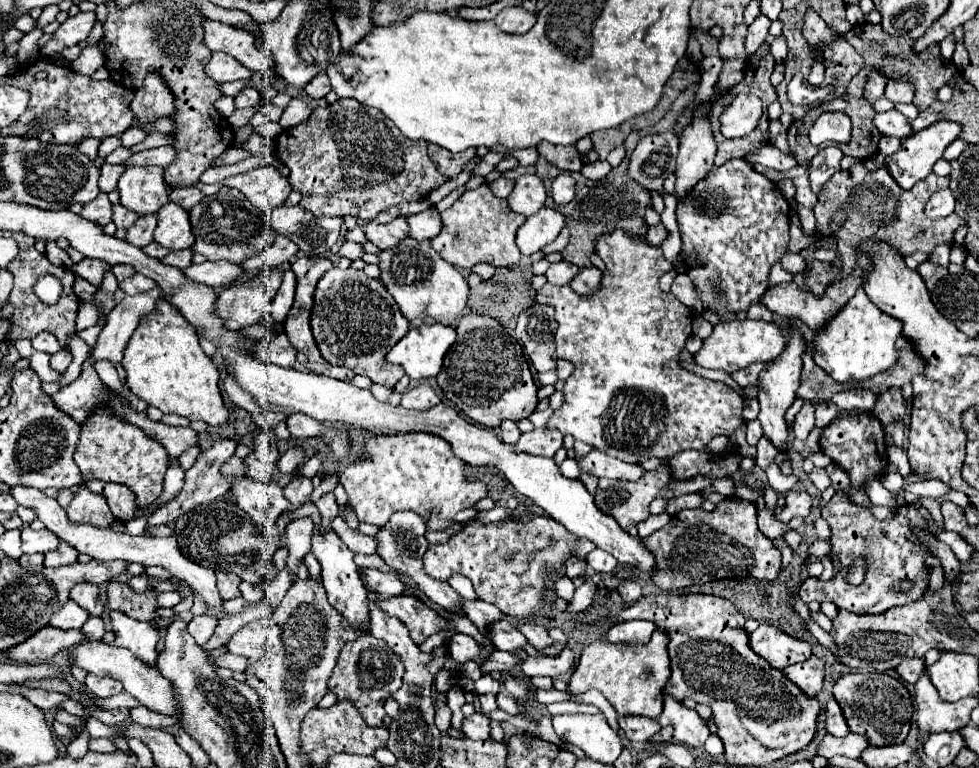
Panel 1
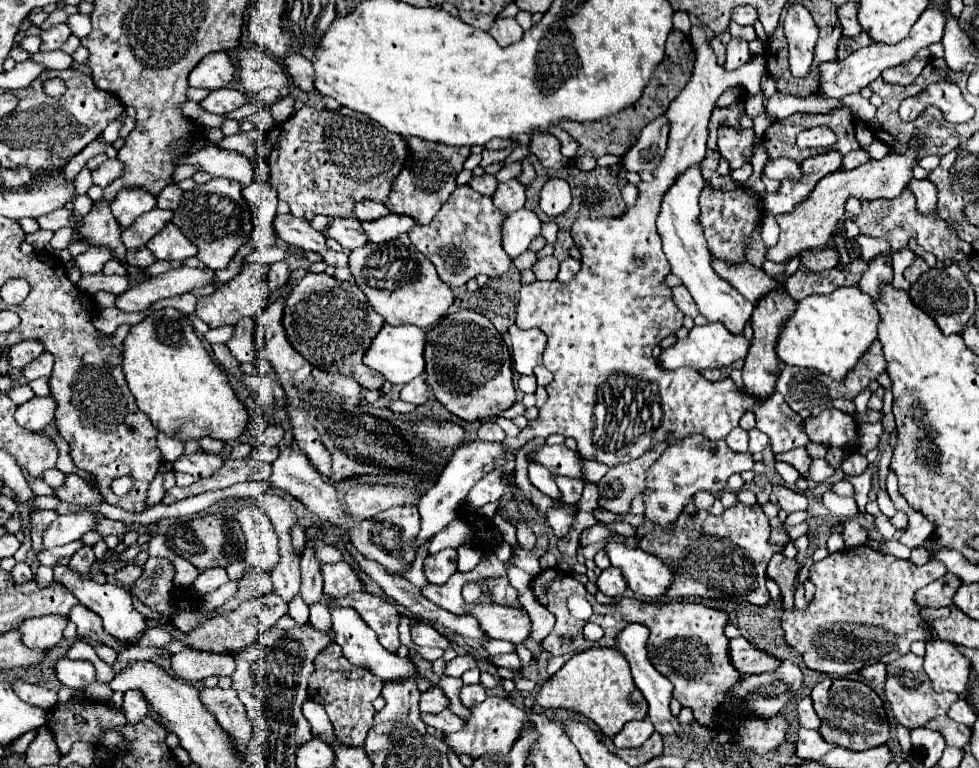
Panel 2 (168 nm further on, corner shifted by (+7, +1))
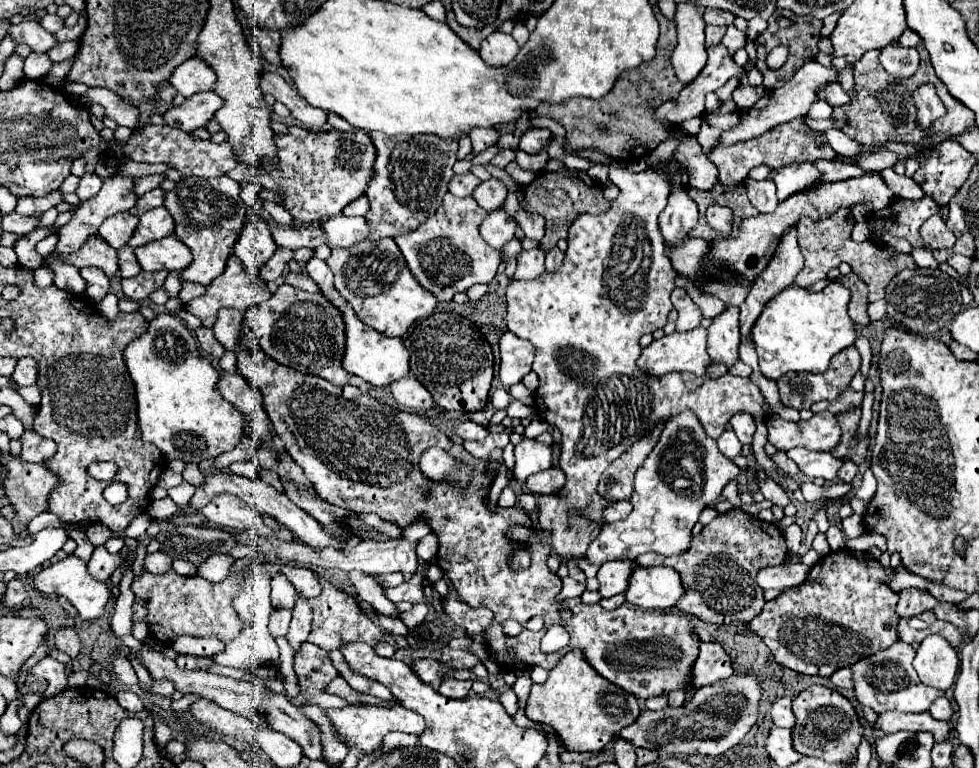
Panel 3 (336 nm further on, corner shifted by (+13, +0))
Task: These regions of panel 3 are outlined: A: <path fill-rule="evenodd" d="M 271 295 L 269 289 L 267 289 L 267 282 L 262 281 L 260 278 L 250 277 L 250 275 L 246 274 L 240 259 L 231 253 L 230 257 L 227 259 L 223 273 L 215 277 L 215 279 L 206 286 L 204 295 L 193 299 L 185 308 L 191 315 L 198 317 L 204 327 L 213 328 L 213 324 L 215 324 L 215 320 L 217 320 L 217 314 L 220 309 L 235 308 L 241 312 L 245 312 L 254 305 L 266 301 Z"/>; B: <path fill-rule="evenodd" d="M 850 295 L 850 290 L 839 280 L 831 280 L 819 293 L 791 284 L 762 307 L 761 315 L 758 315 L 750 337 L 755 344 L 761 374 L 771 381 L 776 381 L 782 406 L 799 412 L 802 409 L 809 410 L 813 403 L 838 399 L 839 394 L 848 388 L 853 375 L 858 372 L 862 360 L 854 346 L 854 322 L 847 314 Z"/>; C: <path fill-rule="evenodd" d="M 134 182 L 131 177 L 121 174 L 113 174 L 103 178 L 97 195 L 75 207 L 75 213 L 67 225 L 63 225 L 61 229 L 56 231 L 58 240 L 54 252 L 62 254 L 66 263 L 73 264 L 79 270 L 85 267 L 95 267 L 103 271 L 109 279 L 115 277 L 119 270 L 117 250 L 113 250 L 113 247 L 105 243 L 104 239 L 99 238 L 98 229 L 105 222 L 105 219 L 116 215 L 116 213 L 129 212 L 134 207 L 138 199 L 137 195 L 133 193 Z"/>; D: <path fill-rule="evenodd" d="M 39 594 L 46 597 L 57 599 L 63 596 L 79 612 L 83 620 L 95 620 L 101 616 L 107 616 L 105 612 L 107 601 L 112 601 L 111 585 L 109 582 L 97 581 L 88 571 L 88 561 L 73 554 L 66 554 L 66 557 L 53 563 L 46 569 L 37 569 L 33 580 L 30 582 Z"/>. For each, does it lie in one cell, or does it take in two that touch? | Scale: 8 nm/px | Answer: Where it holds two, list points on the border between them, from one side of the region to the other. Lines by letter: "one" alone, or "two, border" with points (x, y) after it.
A: one
B: two, border (853, 346), (849, 345), (836, 354), (827, 369), (822, 372), (790, 371), (776, 381)
C: two, border (97, 235), (92, 235), (72, 253), (62, 255)
D: one

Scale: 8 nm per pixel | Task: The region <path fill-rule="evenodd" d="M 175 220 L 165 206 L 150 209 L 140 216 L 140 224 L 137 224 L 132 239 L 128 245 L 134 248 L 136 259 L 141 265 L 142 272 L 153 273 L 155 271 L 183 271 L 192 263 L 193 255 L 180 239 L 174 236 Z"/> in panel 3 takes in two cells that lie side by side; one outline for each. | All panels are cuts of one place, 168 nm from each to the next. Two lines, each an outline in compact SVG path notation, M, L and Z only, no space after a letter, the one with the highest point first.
M165 206L150 209L140 216L140 224L137 224L128 245L132 248L145 246L158 239L174 236L174 231L175 220Z
M175 236L158 239L145 246L134 248L142 272L183 271L192 263L193 255L184 243Z

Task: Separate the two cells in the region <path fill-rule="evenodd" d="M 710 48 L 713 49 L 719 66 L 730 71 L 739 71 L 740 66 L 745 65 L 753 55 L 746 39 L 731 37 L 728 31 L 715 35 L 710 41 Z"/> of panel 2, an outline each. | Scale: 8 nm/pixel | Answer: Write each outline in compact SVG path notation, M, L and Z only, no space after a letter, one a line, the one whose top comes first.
M727 31L726 33L722 33L721 35L715 35L714 38L710 41L710 48L713 49L715 53L716 62L719 66L725 64L726 59L726 43L729 43L731 40L731 34Z
M732 37L729 43L726 43L726 59L723 68L730 71L739 71L740 66L745 65L752 55L746 39Z

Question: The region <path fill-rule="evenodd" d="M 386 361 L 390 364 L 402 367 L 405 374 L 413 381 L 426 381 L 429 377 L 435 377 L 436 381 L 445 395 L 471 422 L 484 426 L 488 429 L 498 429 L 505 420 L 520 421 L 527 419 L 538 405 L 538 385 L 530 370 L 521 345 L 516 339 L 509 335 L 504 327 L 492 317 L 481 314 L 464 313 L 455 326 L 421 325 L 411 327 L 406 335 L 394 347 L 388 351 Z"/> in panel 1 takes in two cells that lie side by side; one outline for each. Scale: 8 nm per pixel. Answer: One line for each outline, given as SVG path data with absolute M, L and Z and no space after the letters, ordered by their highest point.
M464 313L453 328L457 335L456 341L446 351L442 369L435 377L446 399L456 405L455 408L471 422L488 429L498 429L505 420L516 422L527 419L539 403L538 385L534 383L529 360L521 345L518 345L516 339L496 319L486 315Z
M434 323L431 325L421 325L421 327L411 327L406 335L394 347L388 351L386 361L390 364L402 367L405 374L413 381L426 381L429 377L437 377L442 369L442 364L446 356L446 351L453 346L457 338L453 326Z

